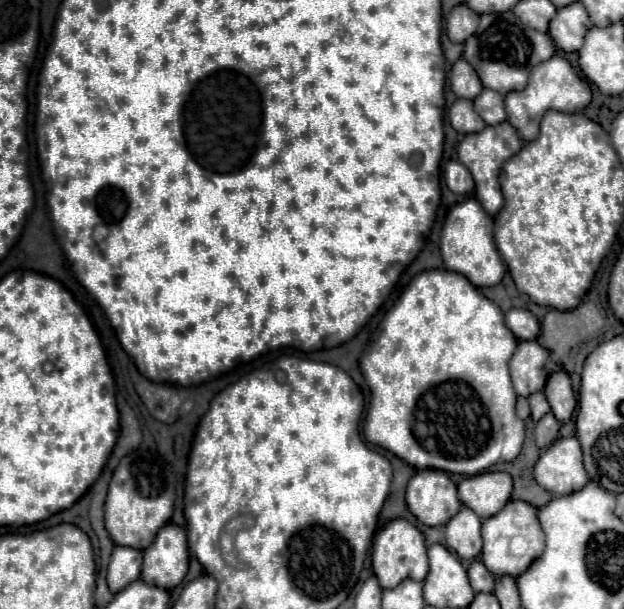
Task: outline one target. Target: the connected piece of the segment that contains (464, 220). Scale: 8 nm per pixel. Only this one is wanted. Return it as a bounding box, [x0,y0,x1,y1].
[440,199,504,287]

